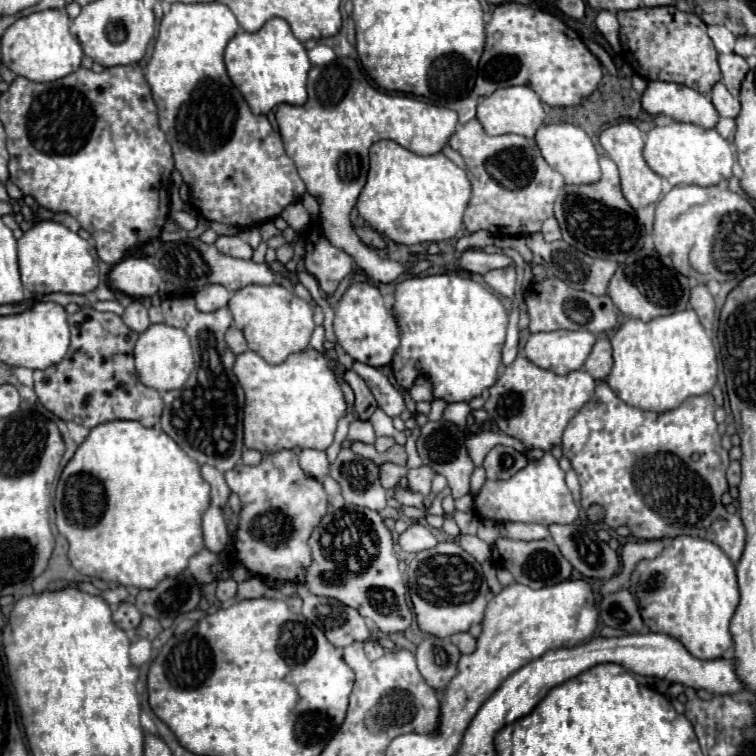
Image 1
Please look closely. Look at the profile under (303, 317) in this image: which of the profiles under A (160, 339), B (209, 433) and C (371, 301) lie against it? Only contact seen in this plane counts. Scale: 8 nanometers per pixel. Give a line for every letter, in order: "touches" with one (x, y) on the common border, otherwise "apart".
A: apart
B: touches (231, 315)
C: apart

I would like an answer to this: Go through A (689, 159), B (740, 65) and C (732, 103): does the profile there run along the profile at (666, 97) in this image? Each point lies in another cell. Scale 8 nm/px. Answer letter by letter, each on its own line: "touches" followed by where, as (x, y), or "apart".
A: touches (696, 124)
B: apart
C: touches (715, 108)

